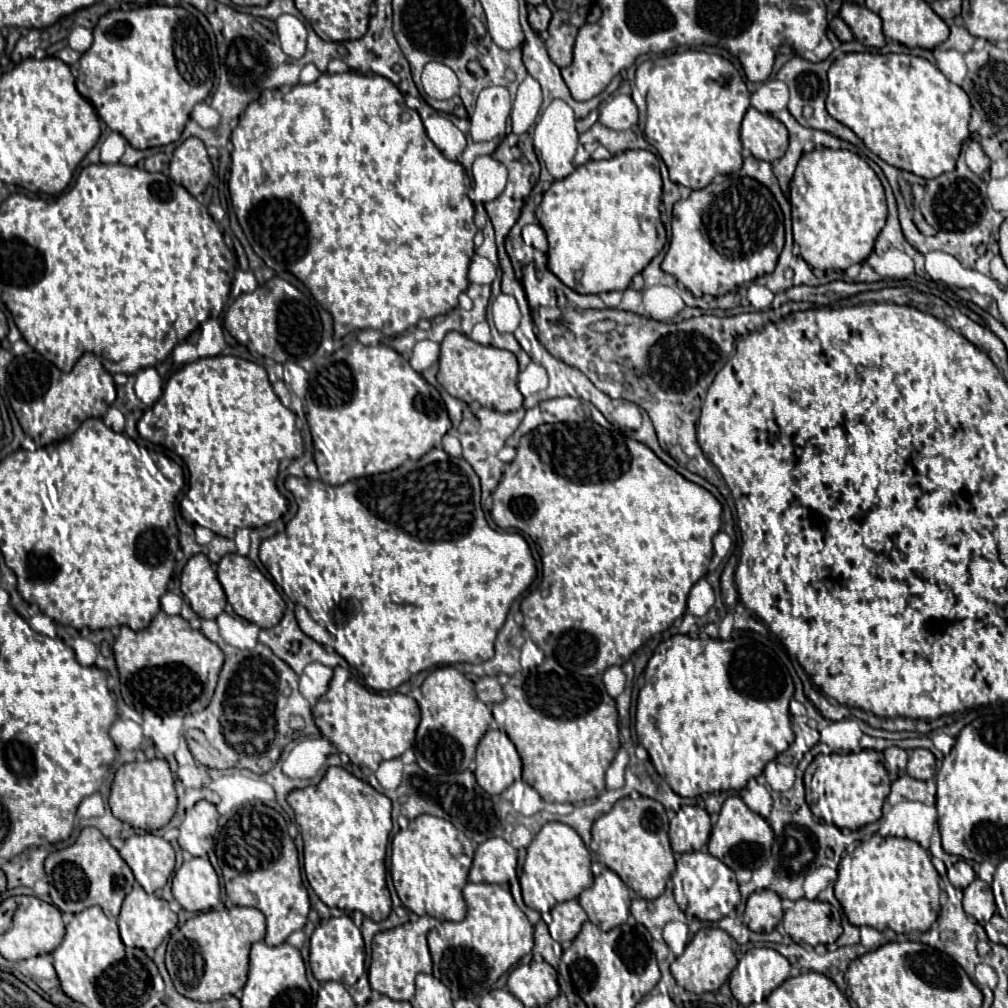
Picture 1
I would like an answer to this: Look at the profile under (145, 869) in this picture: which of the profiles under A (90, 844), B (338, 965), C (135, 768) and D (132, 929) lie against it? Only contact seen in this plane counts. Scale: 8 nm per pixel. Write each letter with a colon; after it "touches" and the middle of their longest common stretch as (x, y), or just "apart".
A: touches (127, 865)
B: apart
C: touches (143, 831)
D: touches (144, 889)

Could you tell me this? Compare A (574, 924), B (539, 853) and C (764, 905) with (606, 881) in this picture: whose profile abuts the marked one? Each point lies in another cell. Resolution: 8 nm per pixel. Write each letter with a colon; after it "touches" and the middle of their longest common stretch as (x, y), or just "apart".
A: touches (582, 908)
B: touches (585, 888)
C: apart

